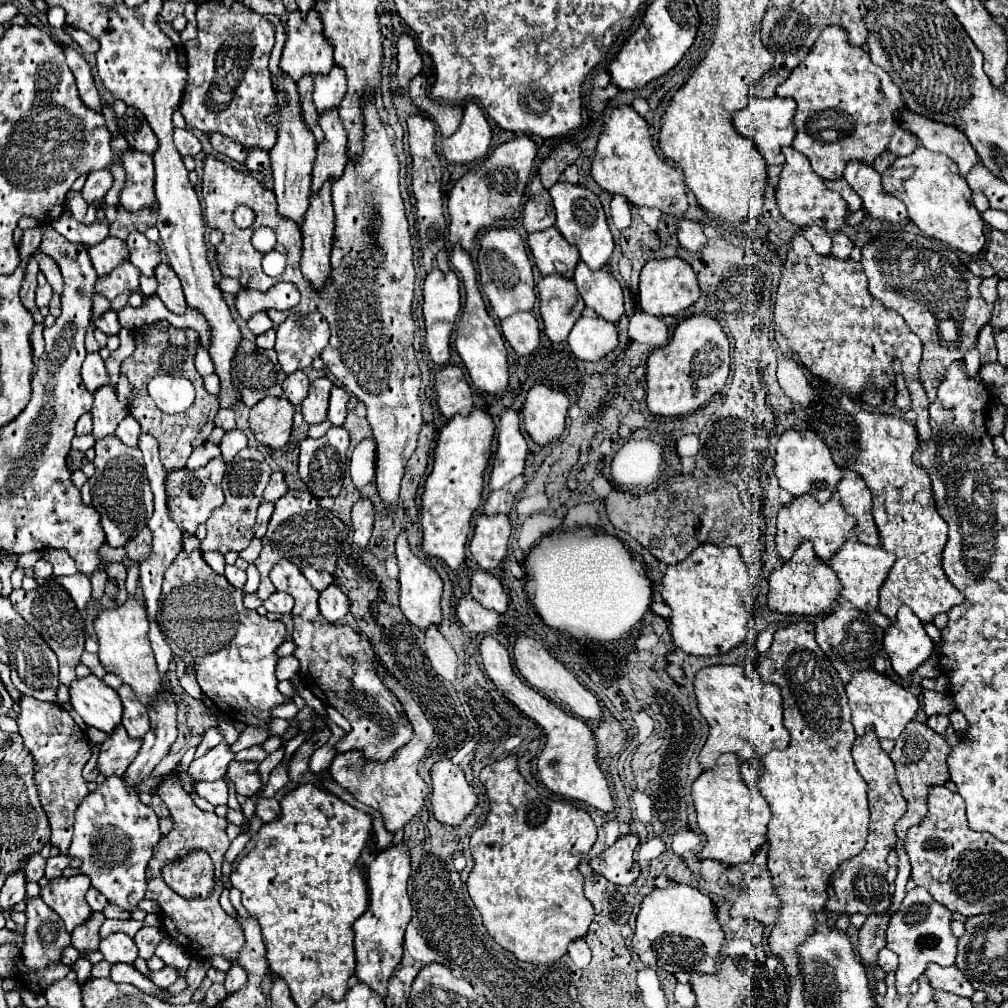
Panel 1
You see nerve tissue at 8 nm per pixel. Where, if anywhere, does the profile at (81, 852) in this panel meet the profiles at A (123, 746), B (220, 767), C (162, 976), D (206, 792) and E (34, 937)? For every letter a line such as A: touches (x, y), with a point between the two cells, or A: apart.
A: touches (116, 775)
B: apart
C: apart
D: apart
E: apart

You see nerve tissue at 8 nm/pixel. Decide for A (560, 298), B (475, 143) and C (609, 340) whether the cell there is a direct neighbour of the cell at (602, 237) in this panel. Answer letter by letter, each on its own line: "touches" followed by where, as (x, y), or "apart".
A: apart
B: apart
C: apart

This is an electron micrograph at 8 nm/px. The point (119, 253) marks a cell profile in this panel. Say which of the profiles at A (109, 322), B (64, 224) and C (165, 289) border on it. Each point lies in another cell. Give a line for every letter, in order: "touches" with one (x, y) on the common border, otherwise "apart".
A: apart
B: touches (98, 242)
C: apart

